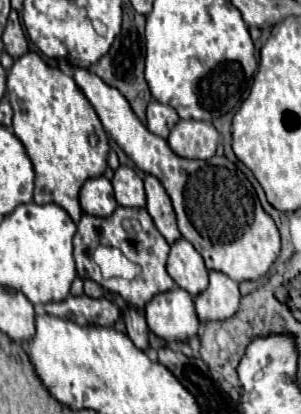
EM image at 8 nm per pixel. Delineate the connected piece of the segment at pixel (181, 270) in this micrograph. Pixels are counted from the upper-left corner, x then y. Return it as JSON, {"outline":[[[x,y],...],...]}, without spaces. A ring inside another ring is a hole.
{"outline":[[[179,238],[175,244],[171,244],[167,272],[175,280],[175,284],[187,290],[191,296],[197,296],[209,284],[201,254],[185,238]]]}

